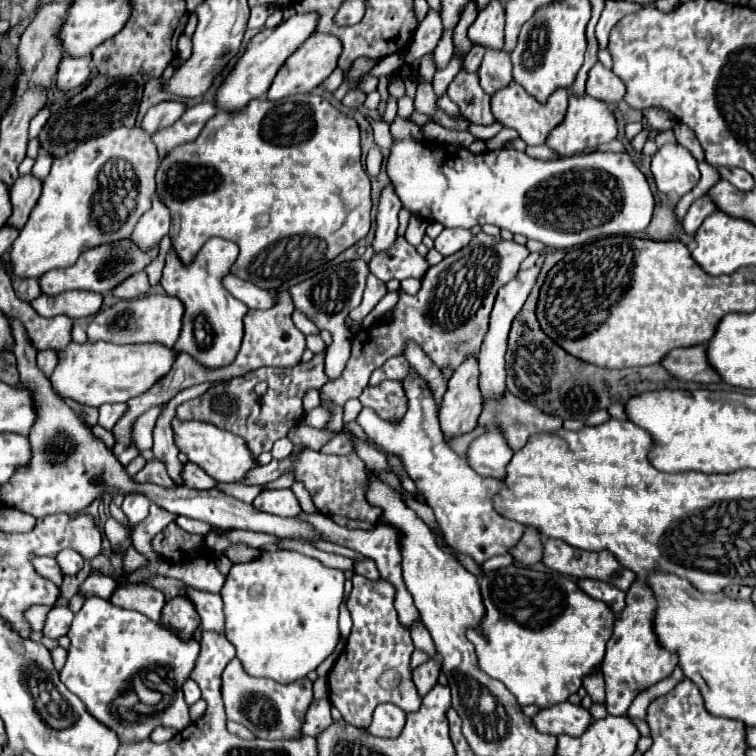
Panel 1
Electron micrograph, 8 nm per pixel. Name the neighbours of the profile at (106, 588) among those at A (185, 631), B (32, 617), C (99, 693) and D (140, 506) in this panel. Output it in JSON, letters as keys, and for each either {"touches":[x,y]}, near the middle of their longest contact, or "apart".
{"A":"apart","B":"apart","C":{"touches":[98,596]},"D":"apart"}

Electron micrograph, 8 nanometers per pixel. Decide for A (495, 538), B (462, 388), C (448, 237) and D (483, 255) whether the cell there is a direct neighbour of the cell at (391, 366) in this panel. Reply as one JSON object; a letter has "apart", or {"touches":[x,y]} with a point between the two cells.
{"A":{"touches":[407,375]},"B":"apart","C":"apart","D":{"touches":[382,364]}}

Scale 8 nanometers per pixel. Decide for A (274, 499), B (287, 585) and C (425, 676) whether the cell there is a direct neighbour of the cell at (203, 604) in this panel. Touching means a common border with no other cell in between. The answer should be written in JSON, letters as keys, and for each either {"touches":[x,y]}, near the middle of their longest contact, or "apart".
{"A":"apart","B":{"touches":[223,613]},"C":"apart"}

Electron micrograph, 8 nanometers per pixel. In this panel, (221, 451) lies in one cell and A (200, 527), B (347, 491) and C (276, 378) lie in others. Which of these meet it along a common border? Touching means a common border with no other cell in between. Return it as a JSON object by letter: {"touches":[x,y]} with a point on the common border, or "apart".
{"A":"apart","B":{"touches":[249,472]},"C":{"touches":[221,428]}}

